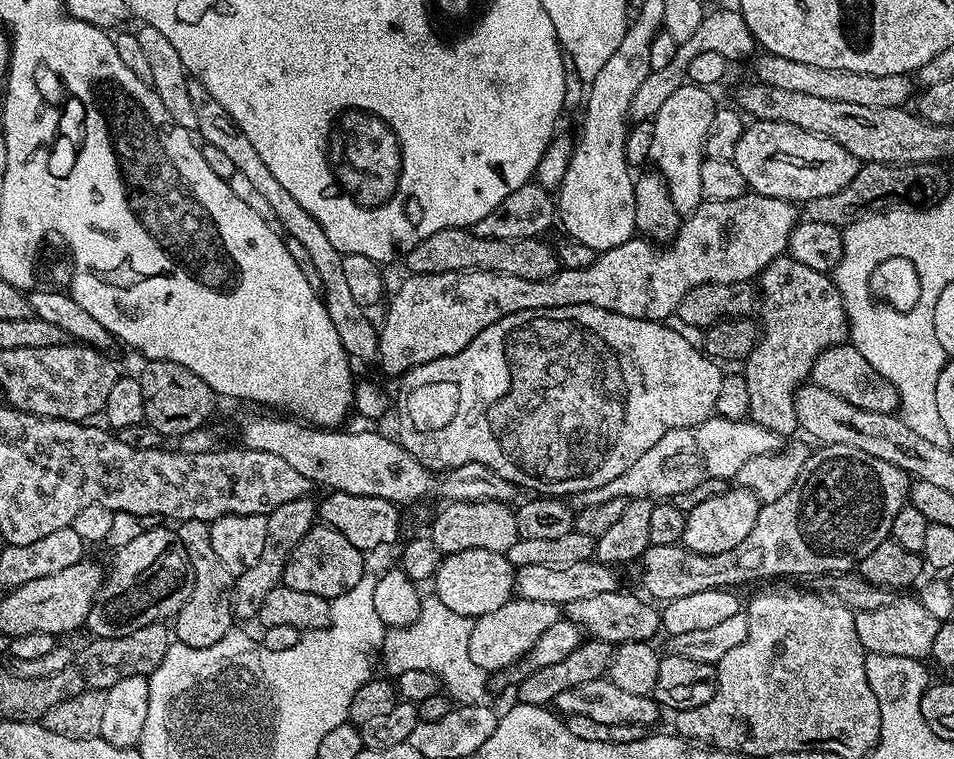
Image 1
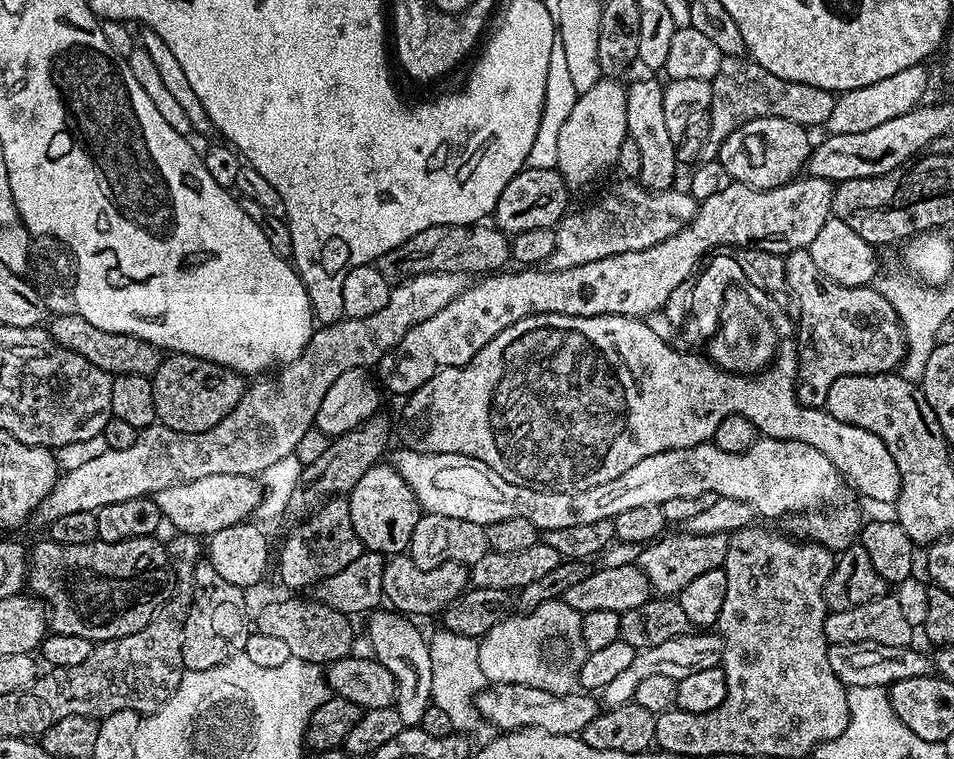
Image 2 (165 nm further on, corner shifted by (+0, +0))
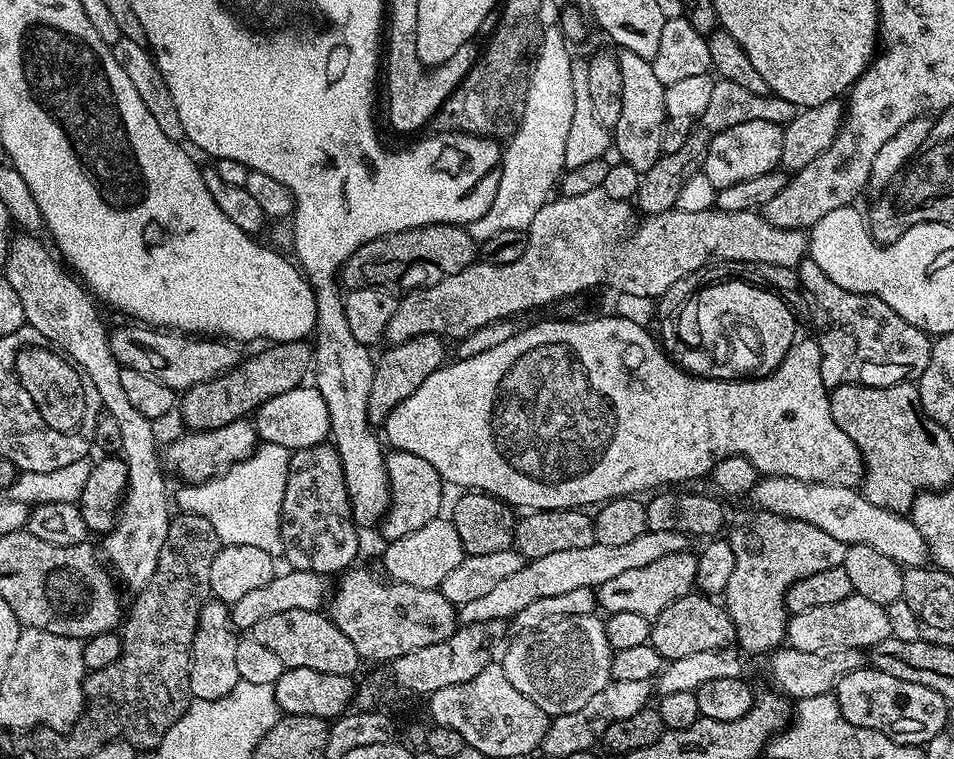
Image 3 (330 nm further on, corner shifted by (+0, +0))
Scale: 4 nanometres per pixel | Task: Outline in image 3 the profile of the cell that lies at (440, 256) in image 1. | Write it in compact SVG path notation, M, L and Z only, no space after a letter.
M427 224L410 230L395 232L382 238L374 238L350 258L339 270L338 280L345 289L354 288L388 288L396 284L408 272L411 264L433 264L437 273L449 276L466 270L470 265L477 263L478 244L472 239L467 227L459 224Z

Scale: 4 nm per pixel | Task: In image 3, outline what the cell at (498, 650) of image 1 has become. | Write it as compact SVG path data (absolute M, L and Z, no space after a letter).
M596 614L571 616L562 618L548 628L534 628L531 632L520 632L517 640L503 649L505 652L502 667L506 678L510 678L514 690L526 694L526 698L530 698L530 702L538 705L549 718L562 714L574 714L574 710L581 708L589 698L594 698L594 694L598 694L598 690L602 690L602 686L606 686L612 679L610 662L613 651L610 642L606 642L604 620L598 617L599 615Z

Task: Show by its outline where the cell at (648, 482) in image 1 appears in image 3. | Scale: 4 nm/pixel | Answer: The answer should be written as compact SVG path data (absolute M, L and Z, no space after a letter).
M764 476L758 479L750 491L750 499L757 509L773 512L786 518L810 522L818 530L838 538L843 544L865 544L874 546L886 558L894 558L896 563L909 568L927 565L930 560L928 543L922 538L918 526L907 515L874 506L864 496L863 491L833 484L811 484L785 476Z

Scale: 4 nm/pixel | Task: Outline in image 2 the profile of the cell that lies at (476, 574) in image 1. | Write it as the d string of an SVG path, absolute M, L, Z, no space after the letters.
M397 553L389 557L383 568L383 597L390 602L393 611L401 612L412 618L416 616L432 616L443 613L444 609L465 591L470 584L470 572L465 564L444 562L431 570L422 570L414 566L407 553Z

